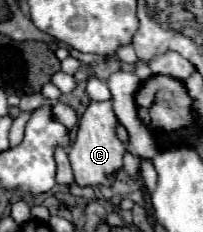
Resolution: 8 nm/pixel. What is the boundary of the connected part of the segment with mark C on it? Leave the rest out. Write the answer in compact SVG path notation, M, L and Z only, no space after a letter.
M93 101L79 121L79 129L73 145L69 147L69 161L79 185L111 185L113 175L123 167L123 155L127 145L117 137L119 119L113 111L113 101Z

